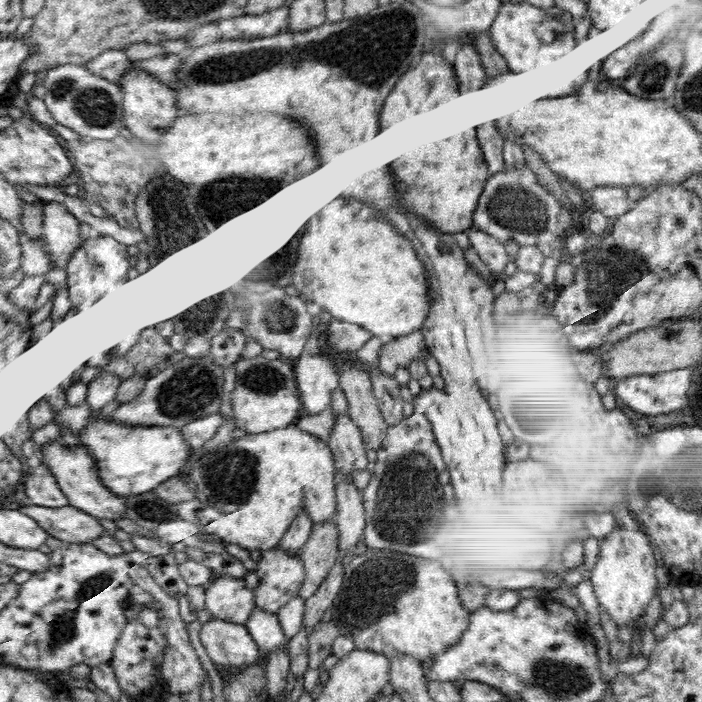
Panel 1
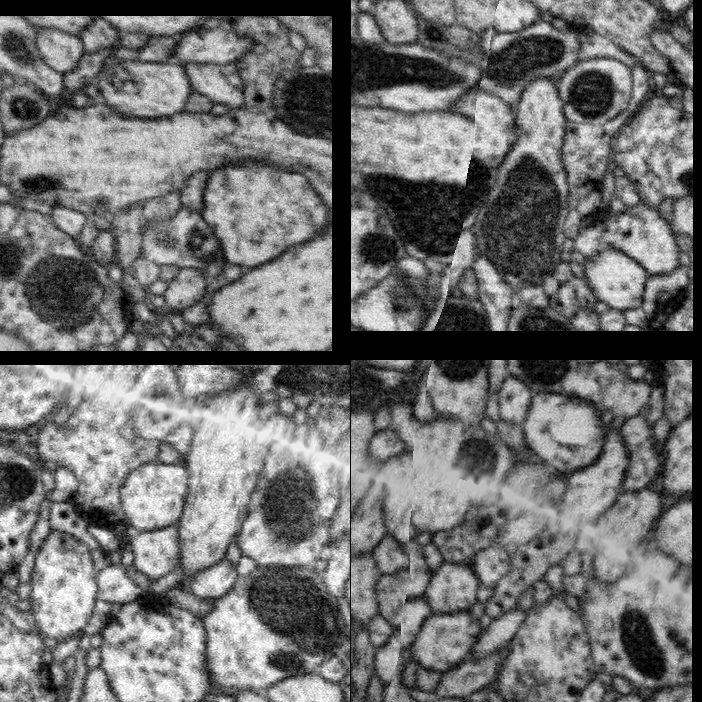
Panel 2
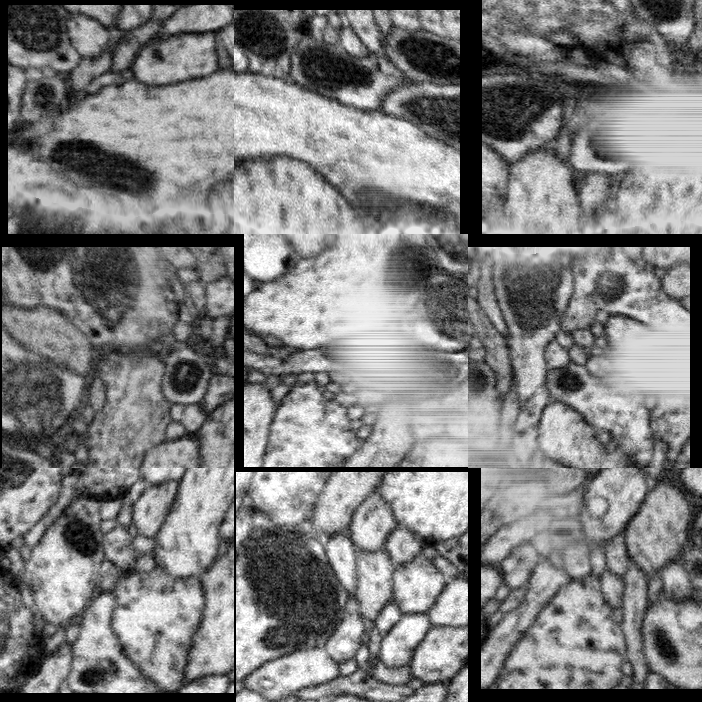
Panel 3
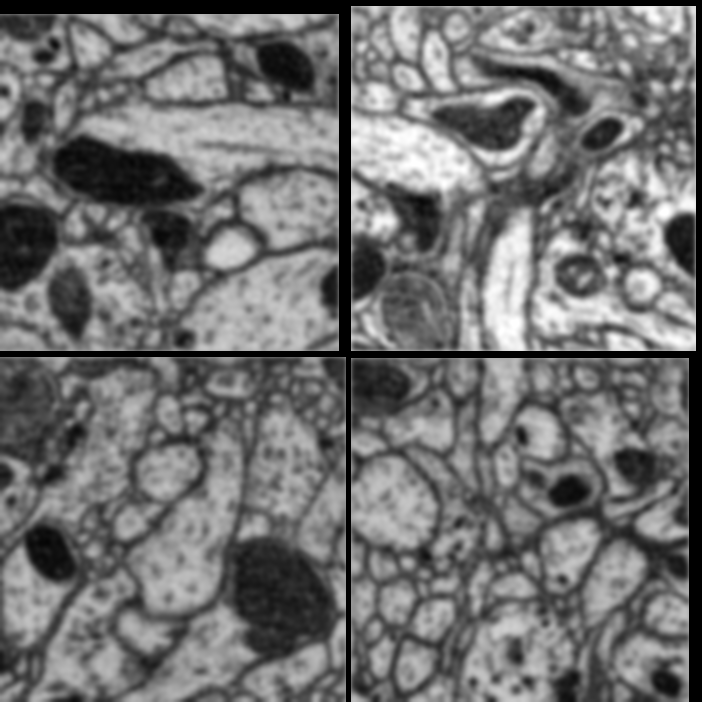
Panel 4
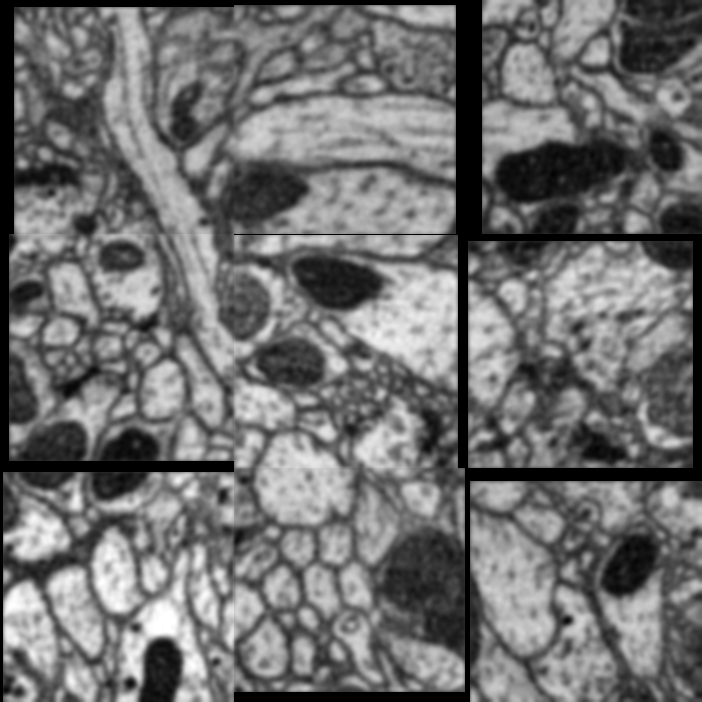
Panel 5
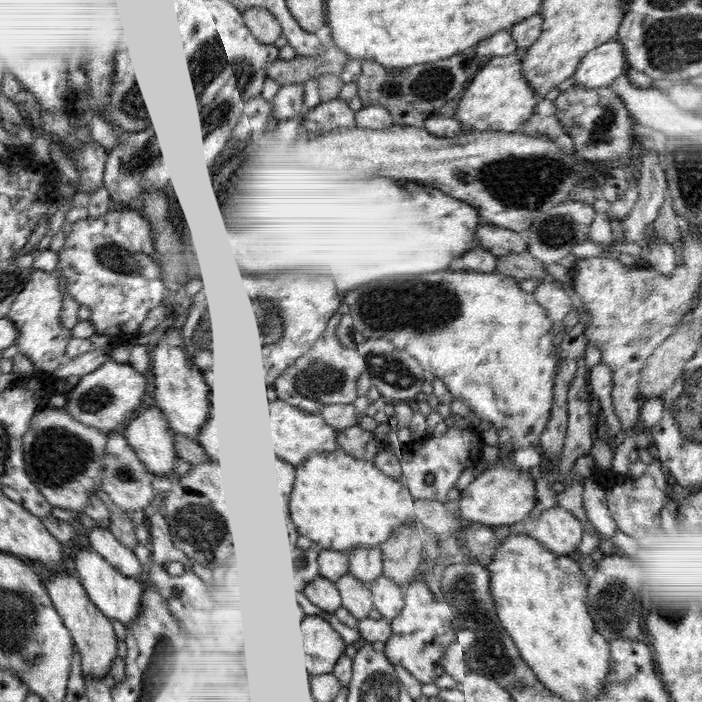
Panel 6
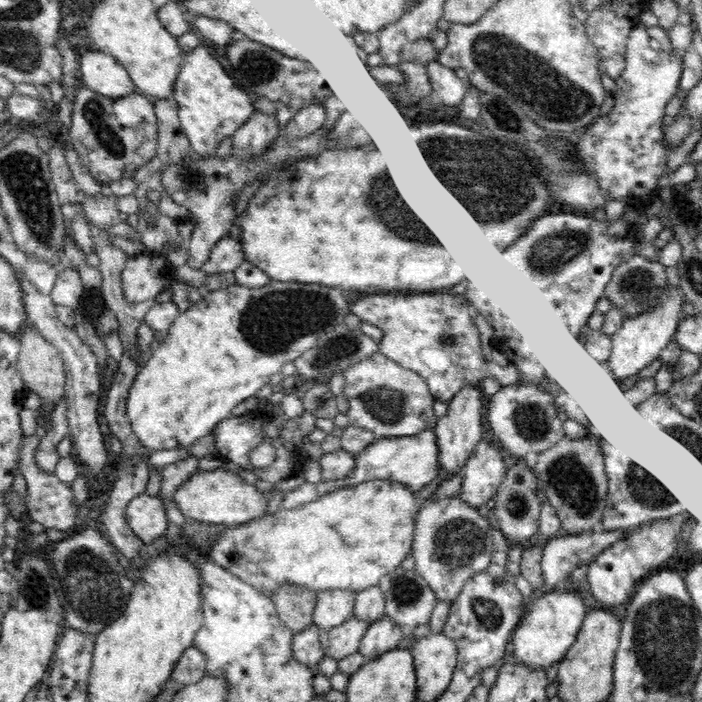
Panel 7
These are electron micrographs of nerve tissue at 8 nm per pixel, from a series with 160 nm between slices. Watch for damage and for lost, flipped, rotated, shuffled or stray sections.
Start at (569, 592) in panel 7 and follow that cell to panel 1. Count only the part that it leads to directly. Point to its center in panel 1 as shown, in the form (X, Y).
(73, 465)

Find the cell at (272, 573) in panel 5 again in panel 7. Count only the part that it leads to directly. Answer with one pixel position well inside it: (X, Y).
(384, 635)

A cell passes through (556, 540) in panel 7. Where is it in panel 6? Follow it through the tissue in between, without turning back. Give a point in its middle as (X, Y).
(106, 545)

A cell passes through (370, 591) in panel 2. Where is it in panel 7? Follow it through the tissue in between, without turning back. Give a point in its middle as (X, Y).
(345, 641)

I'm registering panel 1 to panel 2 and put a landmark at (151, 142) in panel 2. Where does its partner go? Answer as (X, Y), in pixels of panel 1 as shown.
(531, 117)

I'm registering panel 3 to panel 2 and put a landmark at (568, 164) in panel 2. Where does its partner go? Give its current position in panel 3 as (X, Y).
(581, 210)

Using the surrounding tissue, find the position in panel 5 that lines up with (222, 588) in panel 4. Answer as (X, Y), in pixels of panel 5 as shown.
(481, 599)

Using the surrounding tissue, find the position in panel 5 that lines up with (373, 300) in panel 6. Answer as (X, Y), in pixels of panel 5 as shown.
(326, 280)

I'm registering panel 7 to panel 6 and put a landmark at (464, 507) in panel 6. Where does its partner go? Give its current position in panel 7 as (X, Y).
(234, 503)

